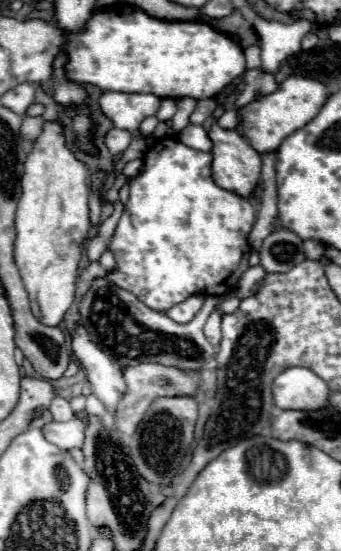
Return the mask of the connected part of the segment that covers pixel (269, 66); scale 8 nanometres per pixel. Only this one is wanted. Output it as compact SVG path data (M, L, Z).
M254 18L256 32L260 30L262 48L262 68L266 72L276 72L278 66L292 54L300 52L300 40L310 32L308 20L294 20L292 24L266 22L264 18Z

